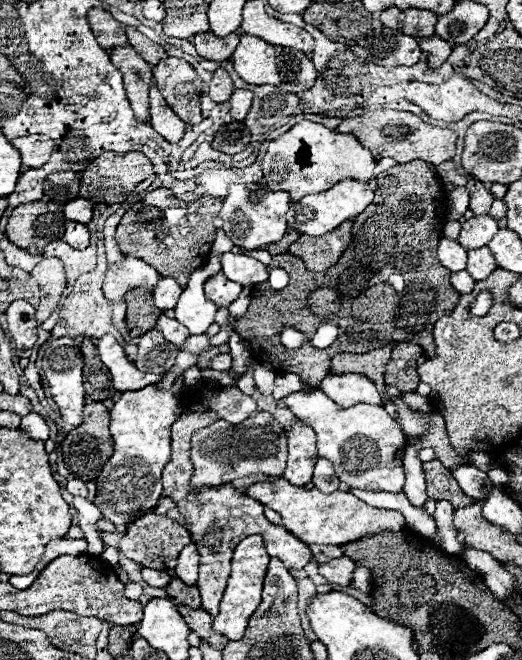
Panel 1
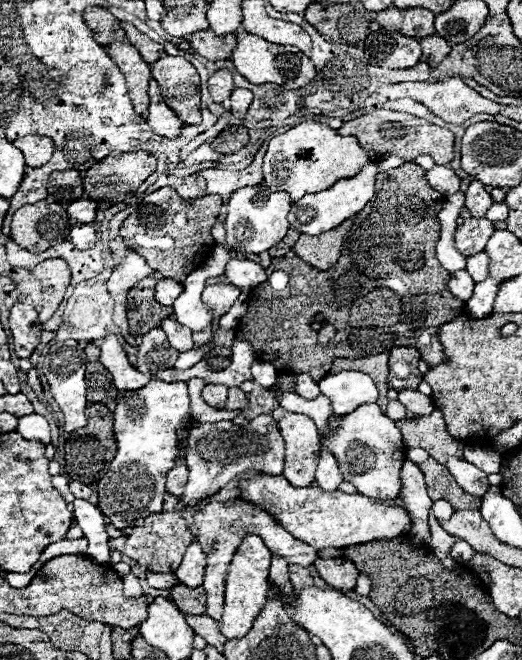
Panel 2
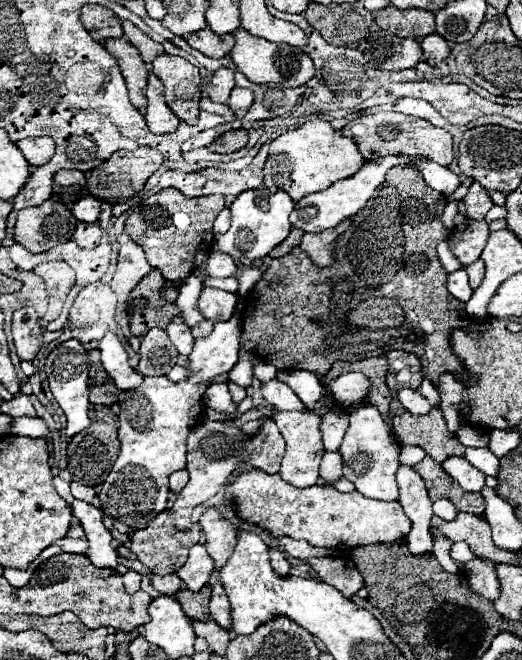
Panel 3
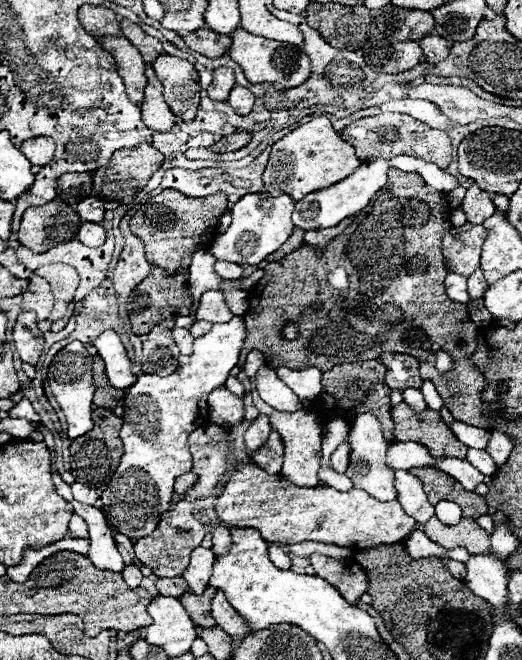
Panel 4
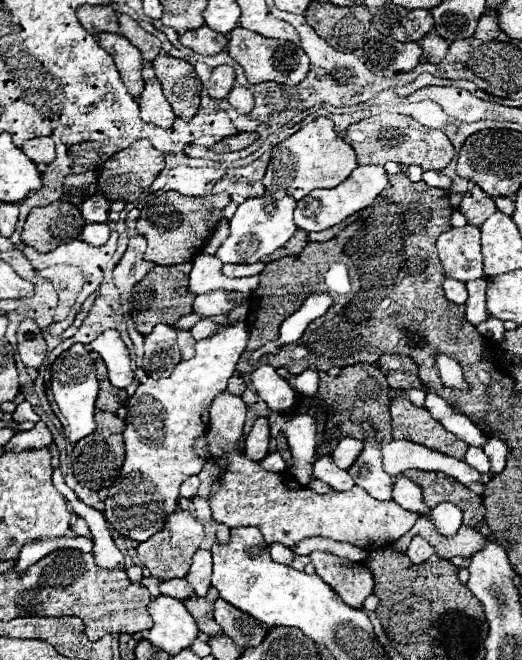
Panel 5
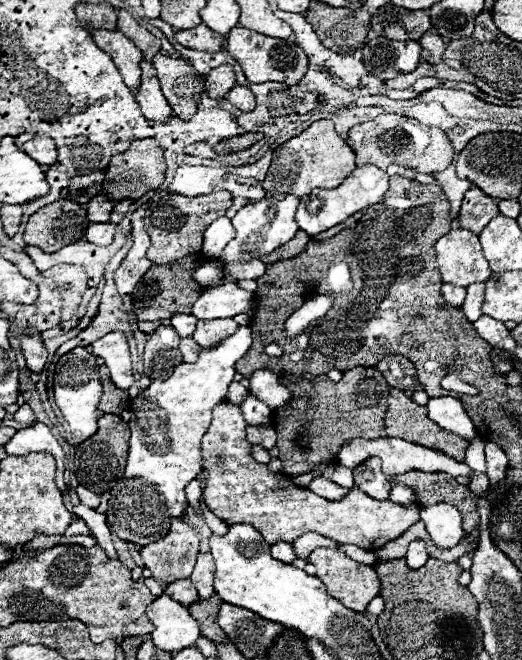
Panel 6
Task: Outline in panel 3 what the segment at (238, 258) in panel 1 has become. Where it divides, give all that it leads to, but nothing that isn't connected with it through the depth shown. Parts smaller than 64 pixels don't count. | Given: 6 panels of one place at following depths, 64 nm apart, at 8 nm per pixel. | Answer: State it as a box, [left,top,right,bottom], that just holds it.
[236,266,262,296]

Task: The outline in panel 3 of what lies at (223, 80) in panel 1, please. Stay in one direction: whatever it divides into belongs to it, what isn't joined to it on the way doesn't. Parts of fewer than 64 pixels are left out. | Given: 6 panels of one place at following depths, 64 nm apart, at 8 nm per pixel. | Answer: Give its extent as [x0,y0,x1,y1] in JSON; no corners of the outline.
[206,68,234,104]

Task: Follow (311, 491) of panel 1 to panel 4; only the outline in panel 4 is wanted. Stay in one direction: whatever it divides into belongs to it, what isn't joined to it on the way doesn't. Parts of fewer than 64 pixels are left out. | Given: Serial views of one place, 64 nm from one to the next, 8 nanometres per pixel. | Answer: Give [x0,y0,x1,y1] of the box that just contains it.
[214,462,416,550]

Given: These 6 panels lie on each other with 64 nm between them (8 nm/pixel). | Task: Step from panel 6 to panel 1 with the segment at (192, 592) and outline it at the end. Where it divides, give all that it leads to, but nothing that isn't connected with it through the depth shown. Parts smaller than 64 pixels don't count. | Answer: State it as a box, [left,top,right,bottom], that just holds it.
[142,568,172,588]

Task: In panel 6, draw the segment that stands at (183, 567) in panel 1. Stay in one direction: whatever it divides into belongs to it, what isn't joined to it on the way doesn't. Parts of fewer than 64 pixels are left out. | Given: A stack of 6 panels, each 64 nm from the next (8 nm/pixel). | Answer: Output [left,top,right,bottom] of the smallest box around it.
[190,554,216,600]

